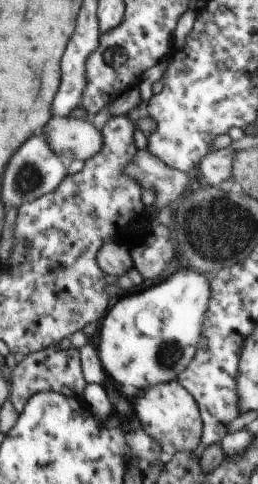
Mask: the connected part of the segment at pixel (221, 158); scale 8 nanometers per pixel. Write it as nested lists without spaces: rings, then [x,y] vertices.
[[[227,147],[226,149],[219,149],[219,151],[212,151],[206,157],[203,157],[199,165],[199,171],[203,175],[203,179],[209,185],[218,185],[224,181],[232,179],[232,161],[235,155],[240,151]]]

